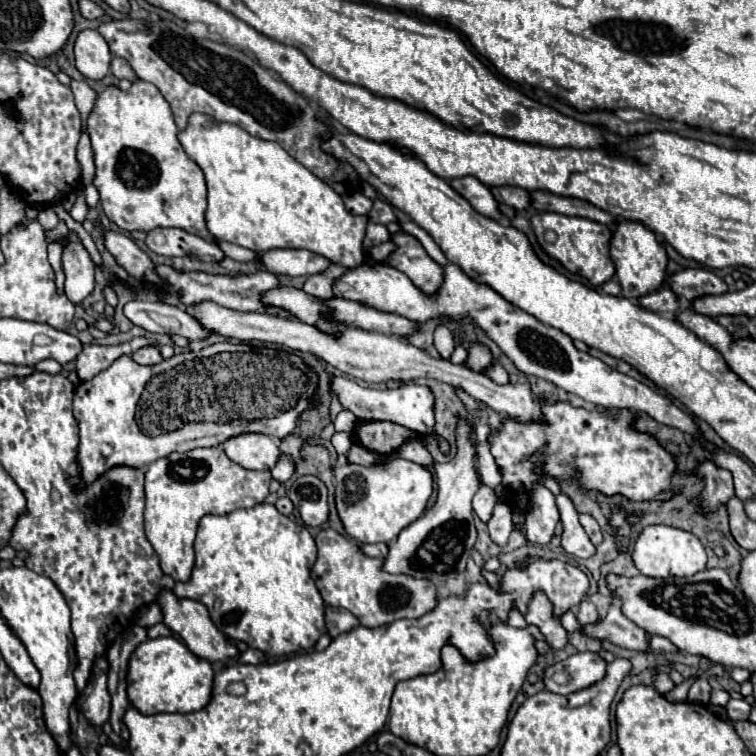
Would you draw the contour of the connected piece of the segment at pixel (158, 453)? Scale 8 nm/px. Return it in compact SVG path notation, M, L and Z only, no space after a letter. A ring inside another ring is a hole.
M264 348L264 352L270 357L282 354L284 360L305 372L309 378L310 383L307 383L307 387L298 399L295 408L291 408L291 410L287 410L287 412L283 412L275 418L236 419L225 423L185 424L185 428L179 428L177 432L169 432L169 436L157 436L157 438L145 436L135 424L135 408L137 408L137 400L141 398L141 388L145 388L145 384L151 380L151 376L161 372L160 366L161 368L173 368L175 362L181 364L181 362L193 360L196 357L193 352L174 355L155 366L141 366L131 356L121 356L107 370L99 372L93 380L81 382L75 388L73 414L75 414L75 418L79 422L79 430L81 430L81 442L79 442L77 456L79 456L79 464L83 466L83 474L81 474L83 482L85 484L93 482L99 474L103 474L111 466L125 464L125 466L143 468L143 466L155 462L157 458L169 456L171 452L185 452L185 450L199 448L199 446L219 446L227 438L237 436L237 434L245 434L245 432L261 432L261 434L271 434L275 438L285 438L287 434L291 434L299 424L299 417L302 412L314 403L313 396L317 388L318 377L297 355L291 354L290 356L281 350L268 348Z

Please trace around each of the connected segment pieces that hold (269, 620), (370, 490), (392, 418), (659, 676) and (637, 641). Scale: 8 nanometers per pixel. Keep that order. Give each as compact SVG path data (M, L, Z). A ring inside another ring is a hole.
M257 504L257 506L249 508L249 510L235 510L235 512L227 514L227 516L203 516L201 522L199 522L197 538L195 538L195 568L193 568L191 580L189 582L177 582L175 588L173 588L173 594L177 598L189 598L189 600L197 600L197 602L205 604L209 608L209 614L211 614L211 620L215 622L215 626L223 634L227 634L231 640L243 640L251 648L263 650L269 656L297 654L301 650L313 648L317 644L317 640L327 632L327 628L325 628L325 608L327 608L327 604L321 598L319 588L315 586L315 580L311 576L311 568L313 568L315 560L317 560L317 544L315 544L313 536L309 534L309 530L303 524L293 522L287 516L283 516L273 504Z
M335 432L331 442L339 454L335 464L337 512L351 538L355 538L361 544L367 542L387 544L405 526L415 522L425 512L433 492L433 474L429 466L405 460L397 454L391 454L373 466L355 466L355 464L347 464L345 460L345 454L351 446L349 434Z
M333 376L329 388L339 398L343 408L351 410L359 420L389 420L389 422L401 424L405 428L413 428L413 430L421 432L423 436L433 434L435 396L429 386L401 384L401 386L393 386L393 388L373 388L373 386L361 386L343 376Z
M655 672L653 674L653 688L657 690L657 692L661 692L661 694L667 694L669 690L673 690L673 680L671 680L671 676L667 674L667 672Z
M615 596L609 614L603 618L601 624L589 624L583 628L583 634L593 636L597 640L609 640L617 646L631 648L631 650L647 650L649 640L647 632L633 624L623 612L621 612L621 598Z

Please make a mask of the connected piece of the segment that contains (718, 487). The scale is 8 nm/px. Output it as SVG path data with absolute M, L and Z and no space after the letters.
M705 462L701 464L699 474L703 476L705 482L705 490L703 490L705 510L717 510L719 504L725 504L731 496L735 496L733 478L729 470L717 468L713 462Z

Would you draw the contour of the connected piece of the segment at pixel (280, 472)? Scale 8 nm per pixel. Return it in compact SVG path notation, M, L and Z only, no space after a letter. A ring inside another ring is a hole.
M281 454L277 464L271 468L271 476L275 480L279 480L279 482L287 482L295 474L295 468L297 468L295 460L291 456L287 456L287 454Z

